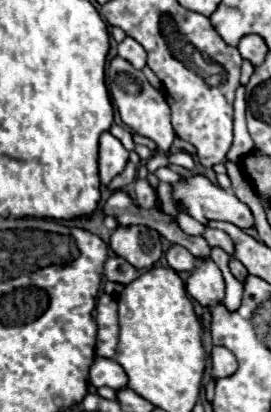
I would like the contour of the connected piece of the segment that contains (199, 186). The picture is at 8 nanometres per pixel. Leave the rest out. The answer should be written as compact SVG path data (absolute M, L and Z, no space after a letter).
M188 176L174 184L174 200L182 200L184 210L202 224L208 220L226 220L242 230L254 226L250 208L204 176Z

